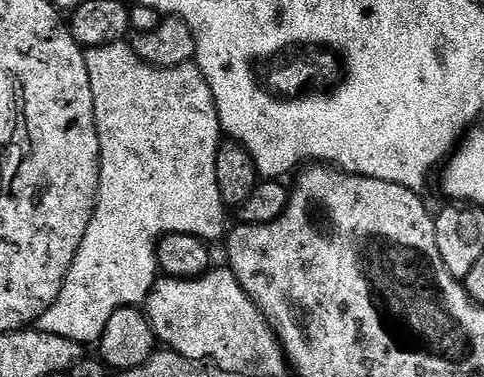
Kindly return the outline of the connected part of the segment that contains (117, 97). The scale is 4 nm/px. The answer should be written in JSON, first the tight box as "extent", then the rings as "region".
{"extent":[35,42,227,344],"region":[[[116,42],[110,46],[90,46],[85,50],[85,59],[87,60],[87,76],[91,76],[91,96],[95,100],[97,135],[101,145],[101,175],[99,176],[97,207],[91,216],[91,224],[87,226],[87,236],[83,236],[83,244],[79,246],[79,252],[67,272],[67,280],[63,284],[59,296],[51,304],[51,308],[47,308],[47,312],[43,312],[43,316],[37,319],[35,326],[44,334],[63,336],[67,340],[82,344],[88,344],[88,342],[97,344],[100,343],[103,332],[107,328],[107,320],[111,320],[111,316],[115,316],[115,312],[128,306],[137,308],[148,303],[149,294],[153,291],[153,285],[156,284],[159,277],[158,241],[167,234],[190,234],[196,238],[204,238],[210,244],[216,243],[216,238],[224,239],[227,234],[227,225],[225,226],[227,207],[225,201],[221,199],[217,183],[217,149],[221,147],[223,131],[219,112],[215,108],[215,96],[201,69],[196,64],[176,66],[170,70],[162,66],[152,66],[144,62],[133,51],[132,45],[125,42]]]}

